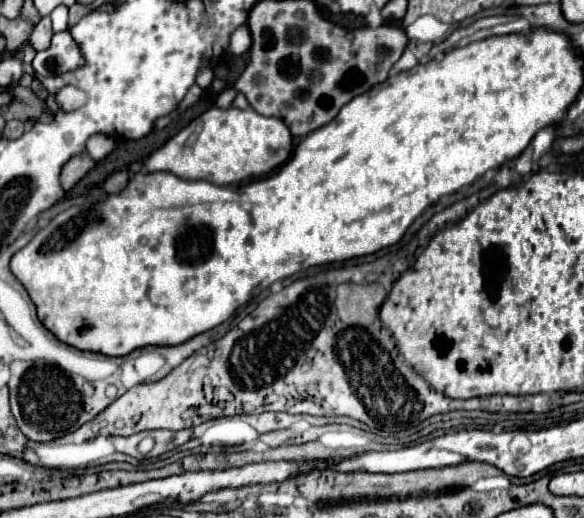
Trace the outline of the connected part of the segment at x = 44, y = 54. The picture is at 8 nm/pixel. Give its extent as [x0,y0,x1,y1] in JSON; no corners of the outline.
[32,31,82,77]

